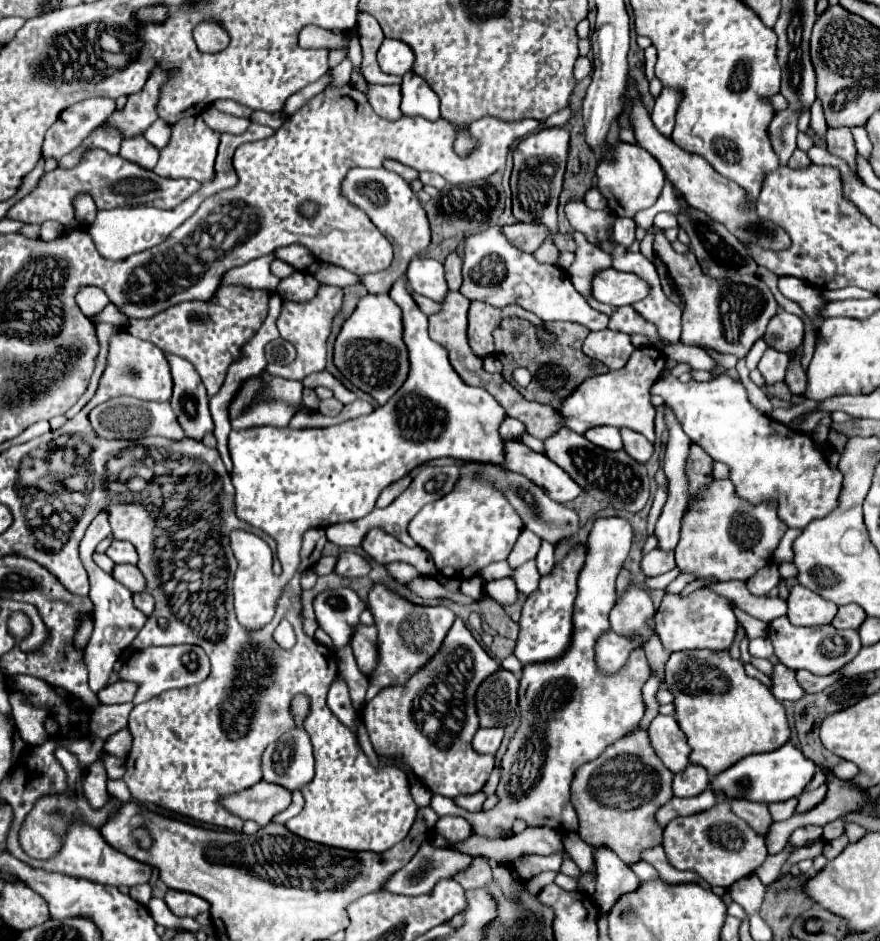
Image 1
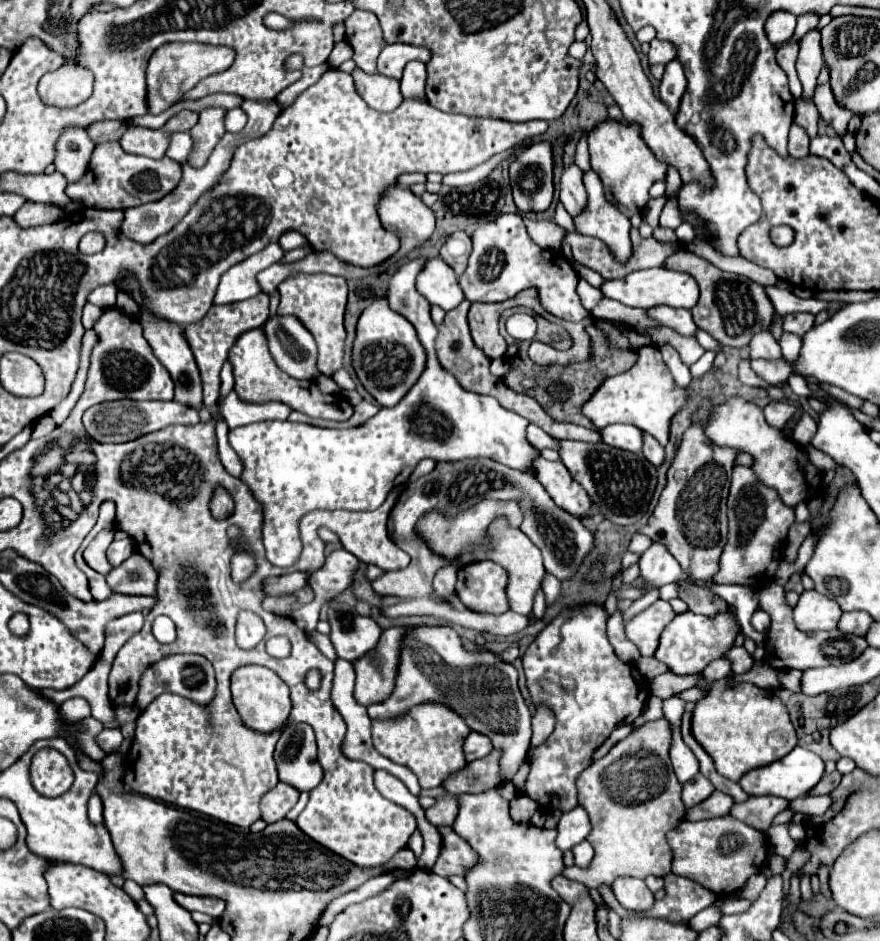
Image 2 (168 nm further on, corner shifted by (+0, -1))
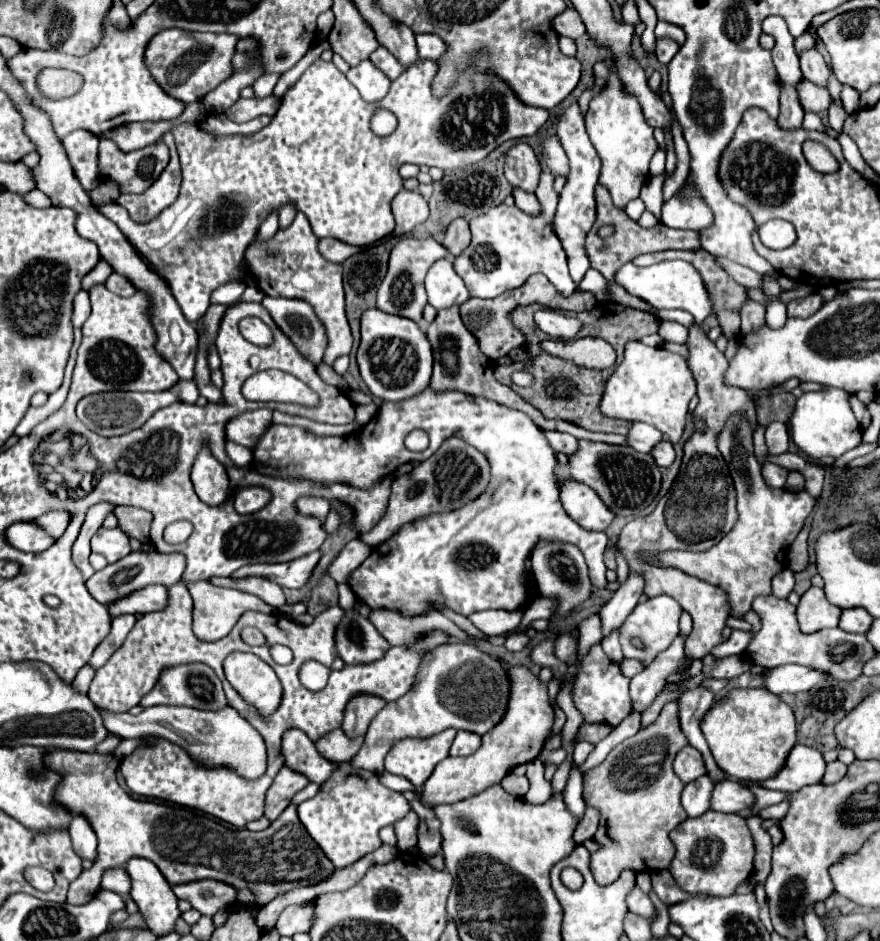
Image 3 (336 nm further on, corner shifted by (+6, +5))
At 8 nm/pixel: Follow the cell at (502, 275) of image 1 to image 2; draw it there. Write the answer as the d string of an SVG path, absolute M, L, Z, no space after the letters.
M502 214L472 234L472 254L466 272L460 276L460 288L470 302L504 302L522 290L536 288L542 308L568 322L592 318L580 302L576 286L578 274L572 264L560 252L544 250L534 244L520 214Z

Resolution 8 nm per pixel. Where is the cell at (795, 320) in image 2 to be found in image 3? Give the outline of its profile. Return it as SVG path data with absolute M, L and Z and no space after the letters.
M808 294L804 298L794 298L788 302L788 316L796 316L796 318L808 318L812 316L816 310L820 310L820 306L824 304L824 298L820 294Z

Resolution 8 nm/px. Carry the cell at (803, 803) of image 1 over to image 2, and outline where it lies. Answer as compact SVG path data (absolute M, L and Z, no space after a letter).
M832 772L832 774L826 774L812 790L810 790L810 794L808 796L820 796L820 794L830 794L838 784L840 784L840 778L842 778L842 774L840 772Z

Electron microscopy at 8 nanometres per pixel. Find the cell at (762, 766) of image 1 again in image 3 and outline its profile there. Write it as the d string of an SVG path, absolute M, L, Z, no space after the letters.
M796 744L792 748L782 772L760 782L760 786L764 786L764 788L774 786L774 790L778 790L776 786L782 786L780 790L784 790L784 792L796 792L804 786L820 784L824 770L826 770L826 762L818 750L808 748L804 744Z

